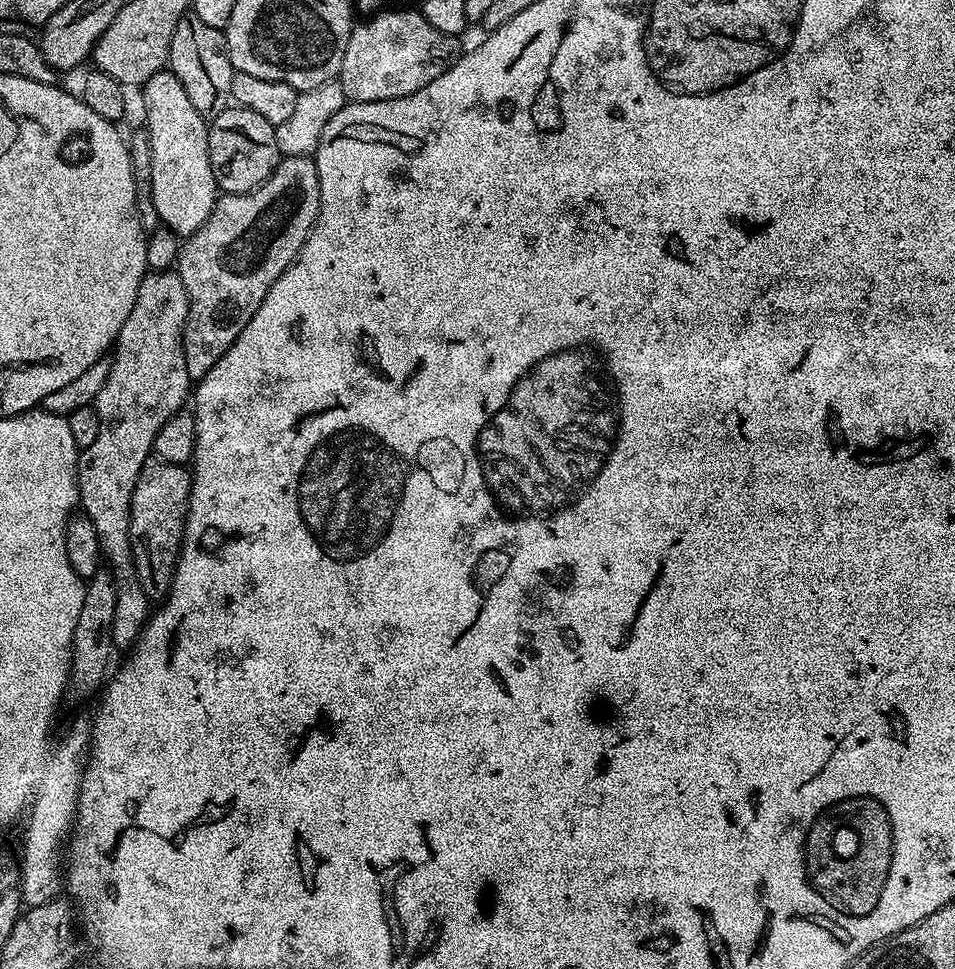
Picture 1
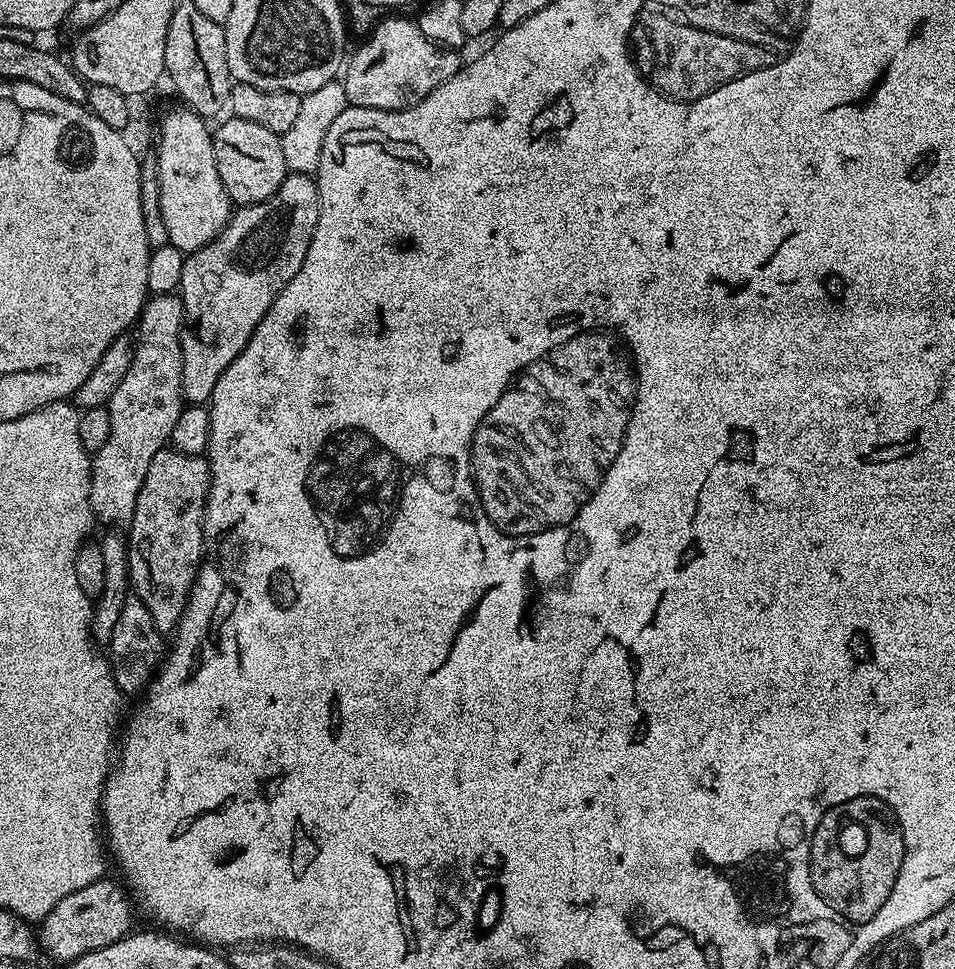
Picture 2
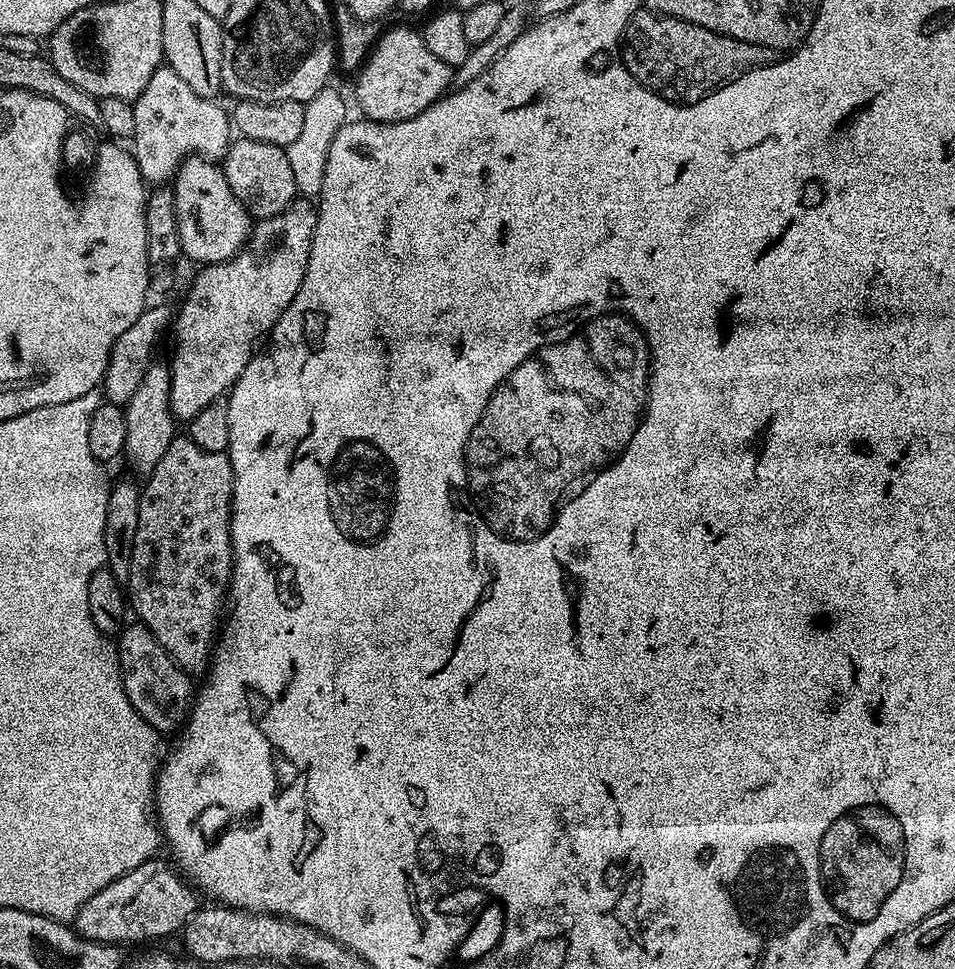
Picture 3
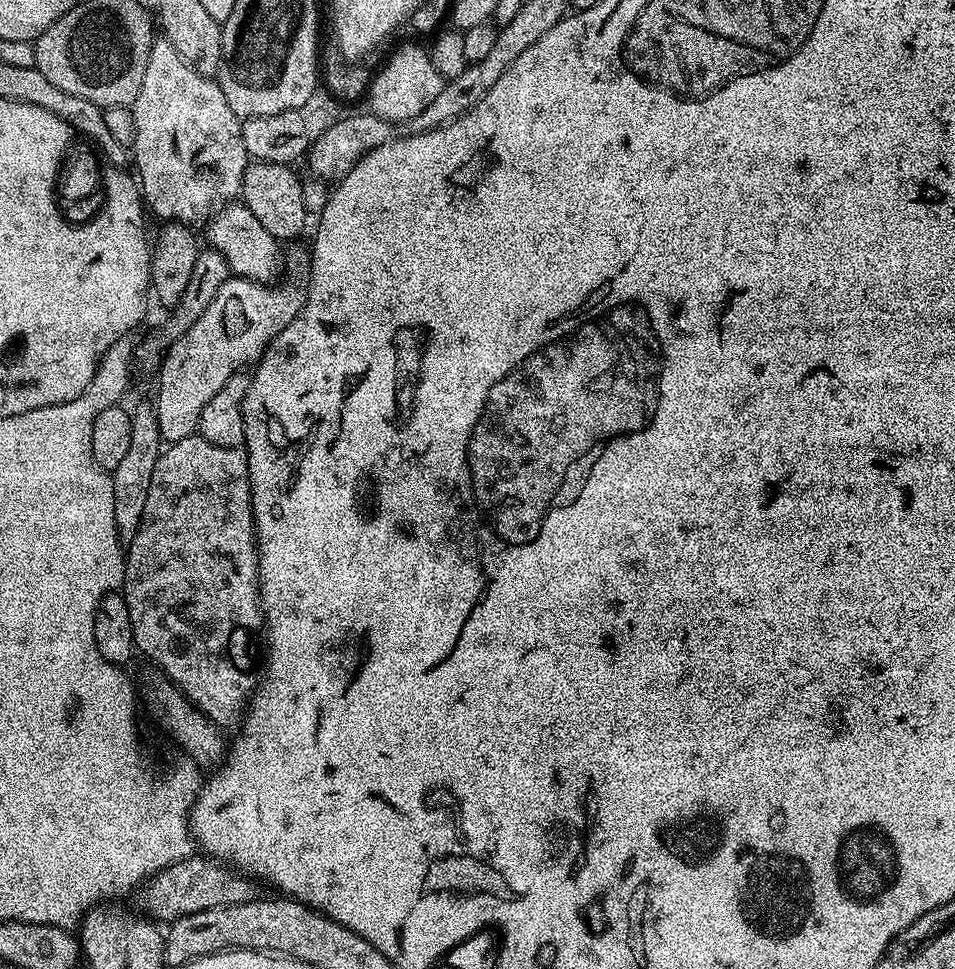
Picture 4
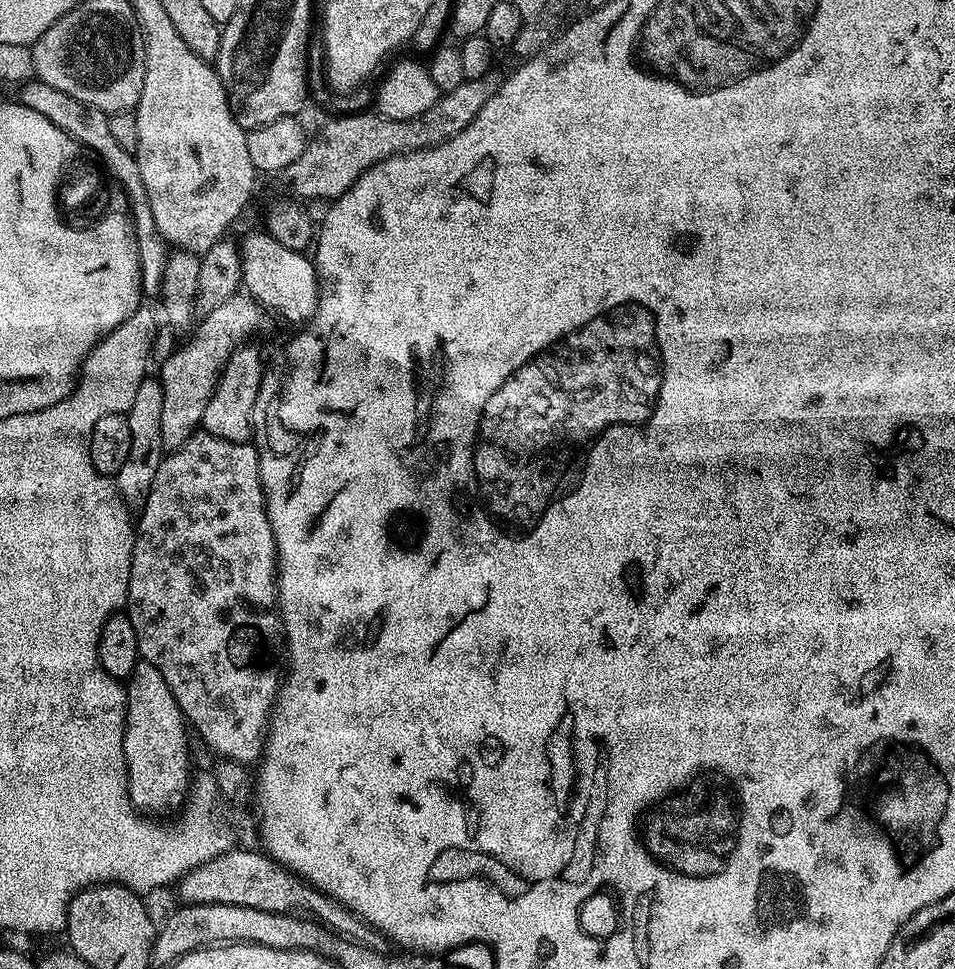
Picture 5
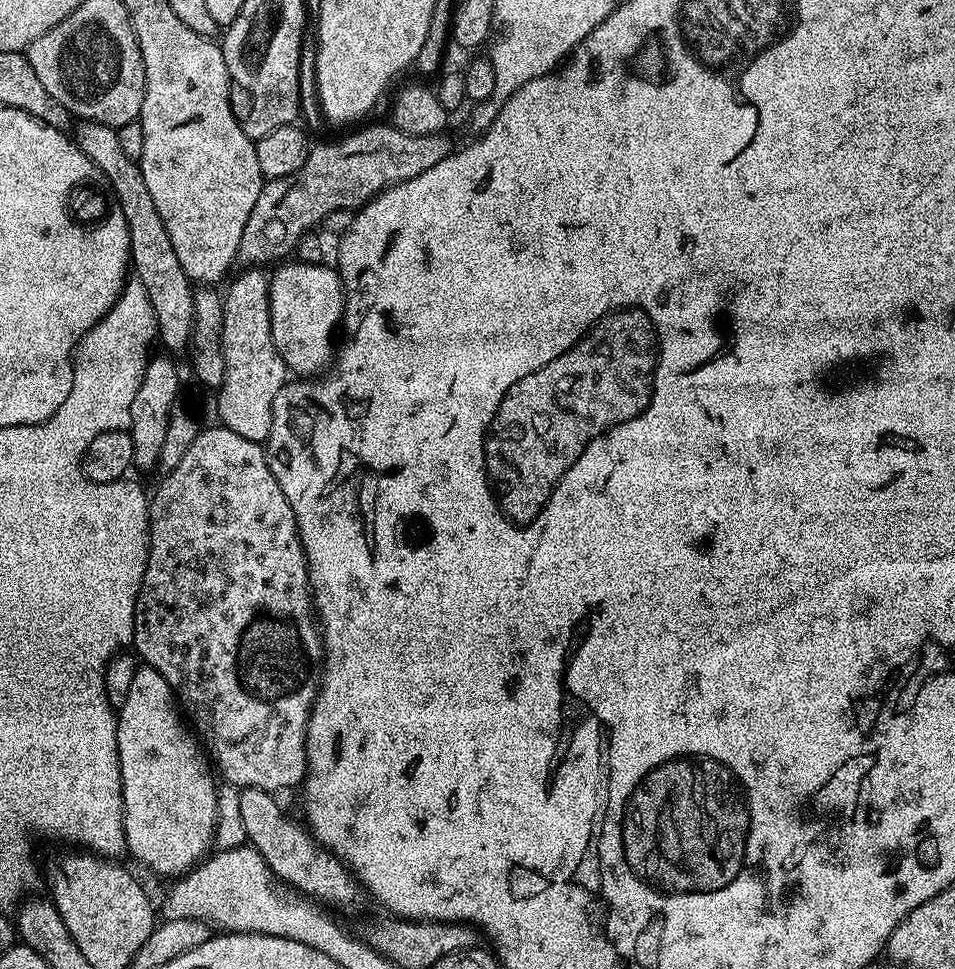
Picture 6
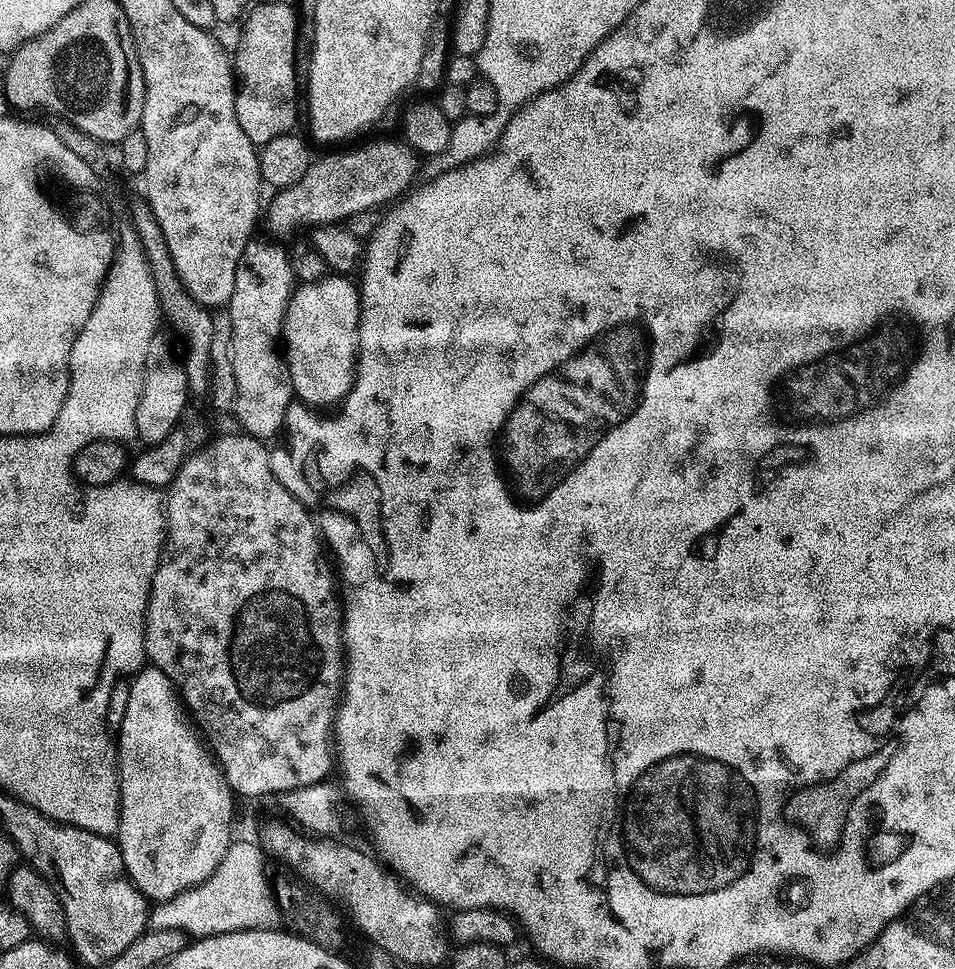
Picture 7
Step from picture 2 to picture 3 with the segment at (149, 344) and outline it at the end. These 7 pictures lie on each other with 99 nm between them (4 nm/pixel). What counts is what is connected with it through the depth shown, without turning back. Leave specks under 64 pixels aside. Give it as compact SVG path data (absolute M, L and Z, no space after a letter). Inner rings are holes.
M154 362L146 370L146 378L134 390L134 398L124 408L126 418L126 442L124 452L128 460L141 474L147 474L158 466L162 454L166 454L166 446L178 435L178 421L172 415L170 406L170 382L172 373L167 363Z

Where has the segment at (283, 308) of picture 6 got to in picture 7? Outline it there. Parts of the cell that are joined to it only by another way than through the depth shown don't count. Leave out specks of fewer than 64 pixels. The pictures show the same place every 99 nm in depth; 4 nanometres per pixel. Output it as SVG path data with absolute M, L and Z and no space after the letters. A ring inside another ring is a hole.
M327 274L320 281L314 284L303 284L295 289L292 293L292 301L288 304L287 314L284 316L284 330L282 333L282 355L284 361L288 364L288 373L292 379L292 391L295 399L301 404L308 405L313 410L324 410L331 404L339 405L348 398L348 392L352 389L352 384L356 381L356 361L358 359L358 349L360 347L360 290L355 283L352 284L347 275L344 274Z

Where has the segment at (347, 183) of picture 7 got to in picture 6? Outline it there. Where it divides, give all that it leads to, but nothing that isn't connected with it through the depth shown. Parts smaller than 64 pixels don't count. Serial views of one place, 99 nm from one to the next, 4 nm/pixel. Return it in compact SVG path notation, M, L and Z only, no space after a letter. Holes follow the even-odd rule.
M388 122L372 124L361 132L352 132L341 140L332 140L317 148L315 145L309 151L306 162L302 162L302 170L298 170L293 176L265 183L264 189L258 194L258 202L254 202L254 210L250 210L250 219L246 222L246 230L236 254L237 261L244 266L268 266L271 260L280 262L291 257L299 246L299 240L320 226L328 214L363 208L372 197L385 192L387 188L410 178L418 178L418 174L430 170L430 166L438 166L438 162L442 162L442 158L446 158L453 150L454 143L444 132L415 136L398 130Z

